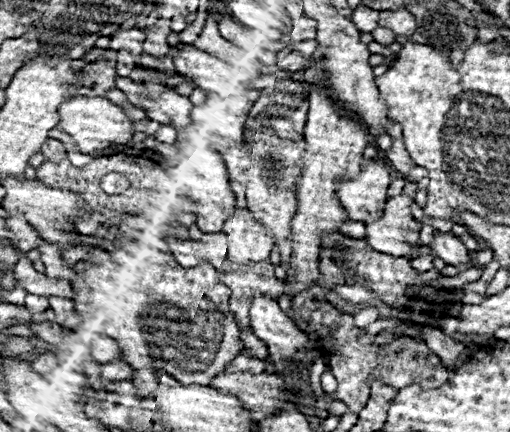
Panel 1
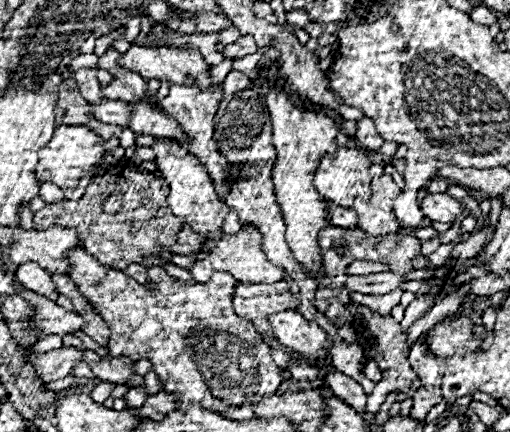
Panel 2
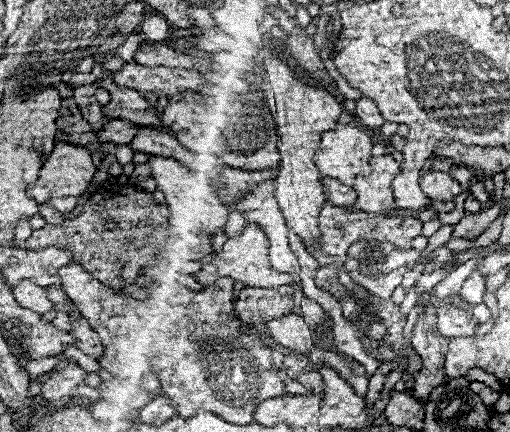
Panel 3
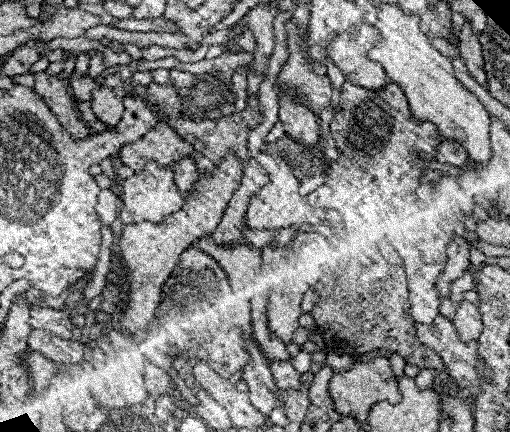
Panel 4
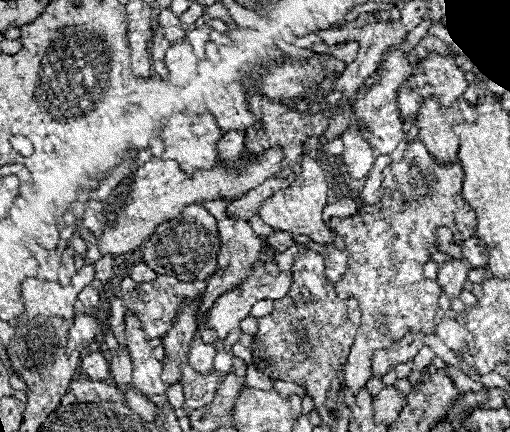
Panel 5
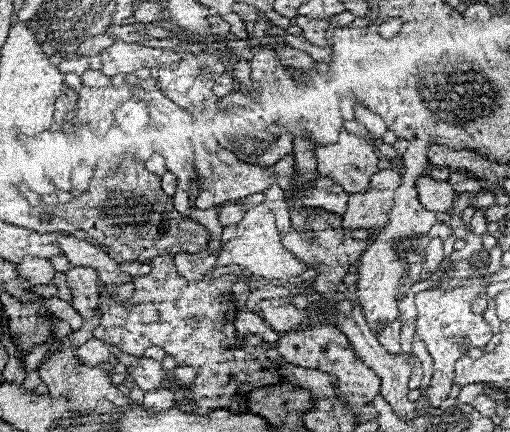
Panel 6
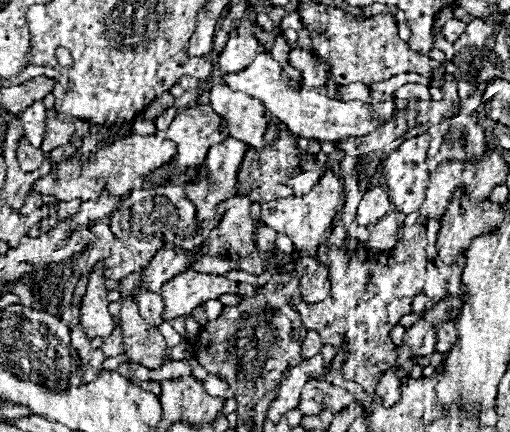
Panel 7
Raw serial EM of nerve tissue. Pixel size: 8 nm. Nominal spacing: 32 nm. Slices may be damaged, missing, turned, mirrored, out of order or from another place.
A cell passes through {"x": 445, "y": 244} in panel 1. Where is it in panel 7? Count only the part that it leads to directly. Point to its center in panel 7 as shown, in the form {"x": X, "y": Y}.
{"x": 239, "y": 51}

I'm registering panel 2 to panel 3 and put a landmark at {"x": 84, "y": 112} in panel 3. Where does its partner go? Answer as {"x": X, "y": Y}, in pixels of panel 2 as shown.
{"x": 86, "y": 93}

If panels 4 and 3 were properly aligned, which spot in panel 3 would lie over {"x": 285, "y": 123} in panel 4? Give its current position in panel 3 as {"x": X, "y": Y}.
{"x": 296, "y": 318}

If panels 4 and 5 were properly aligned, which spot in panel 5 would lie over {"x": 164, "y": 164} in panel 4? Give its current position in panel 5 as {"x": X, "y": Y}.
{"x": 219, "y": 120}

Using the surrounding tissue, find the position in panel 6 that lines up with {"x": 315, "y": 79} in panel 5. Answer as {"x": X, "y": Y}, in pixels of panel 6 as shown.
{"x": 372, "y": 301}

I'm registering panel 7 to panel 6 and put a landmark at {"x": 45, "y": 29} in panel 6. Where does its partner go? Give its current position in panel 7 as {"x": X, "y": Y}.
{"x": 59, "y": 386}

